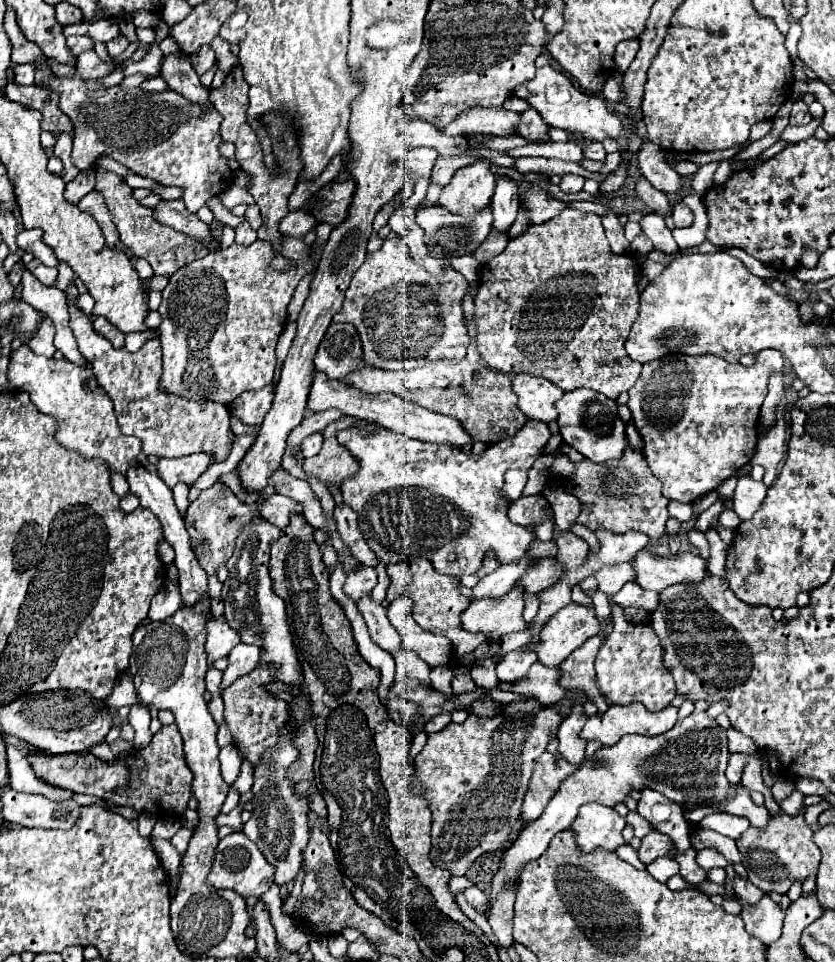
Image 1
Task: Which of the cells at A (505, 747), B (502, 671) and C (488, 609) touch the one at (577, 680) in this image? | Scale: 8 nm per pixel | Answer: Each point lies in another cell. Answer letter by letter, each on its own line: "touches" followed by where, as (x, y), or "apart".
A: apart
B: apart
C: apart

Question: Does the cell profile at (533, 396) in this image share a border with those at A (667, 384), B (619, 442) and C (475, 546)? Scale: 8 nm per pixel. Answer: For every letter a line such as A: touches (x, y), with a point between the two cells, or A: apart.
A: apart
B: touches (555, 405)
C: touches (538, 420)

